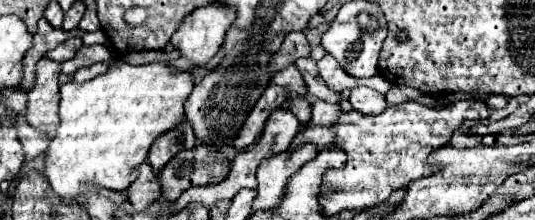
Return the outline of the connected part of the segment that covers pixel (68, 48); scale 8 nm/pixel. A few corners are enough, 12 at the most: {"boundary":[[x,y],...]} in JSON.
{"boundary":[[77,37],[67,39],[47,57],[63,63],[75,57]]}

